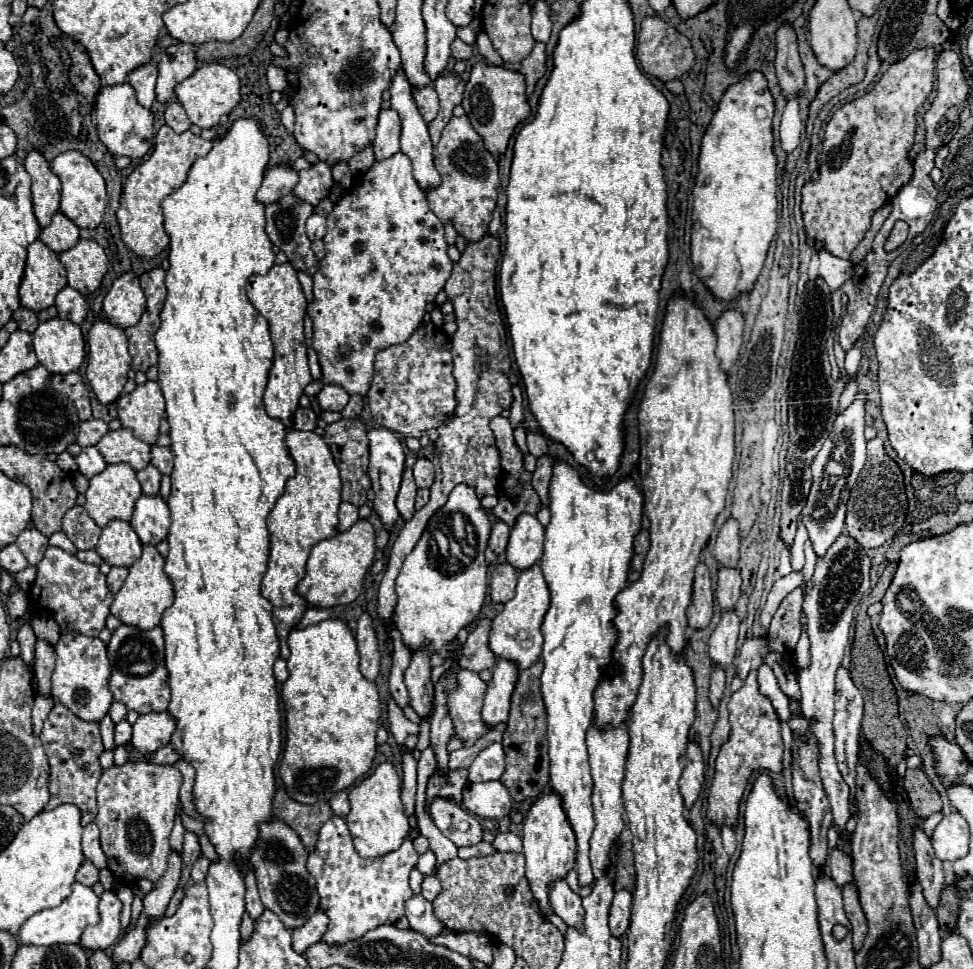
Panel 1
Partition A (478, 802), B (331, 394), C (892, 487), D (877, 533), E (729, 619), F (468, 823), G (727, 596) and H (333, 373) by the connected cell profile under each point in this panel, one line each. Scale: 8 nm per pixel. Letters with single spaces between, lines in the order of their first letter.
A
B
C D
E
F
G
H

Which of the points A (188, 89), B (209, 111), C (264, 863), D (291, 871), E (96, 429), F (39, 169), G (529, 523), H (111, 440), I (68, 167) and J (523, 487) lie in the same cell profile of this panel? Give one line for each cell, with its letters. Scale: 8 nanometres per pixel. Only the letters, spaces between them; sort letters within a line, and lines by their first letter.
A B
C D
E
F
G
H
I
J

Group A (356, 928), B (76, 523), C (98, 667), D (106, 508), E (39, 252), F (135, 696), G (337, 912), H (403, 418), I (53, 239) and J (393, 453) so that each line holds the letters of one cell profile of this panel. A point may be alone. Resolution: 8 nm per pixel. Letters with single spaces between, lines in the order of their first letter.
A G
B
C
D
E
F
H
I
J

